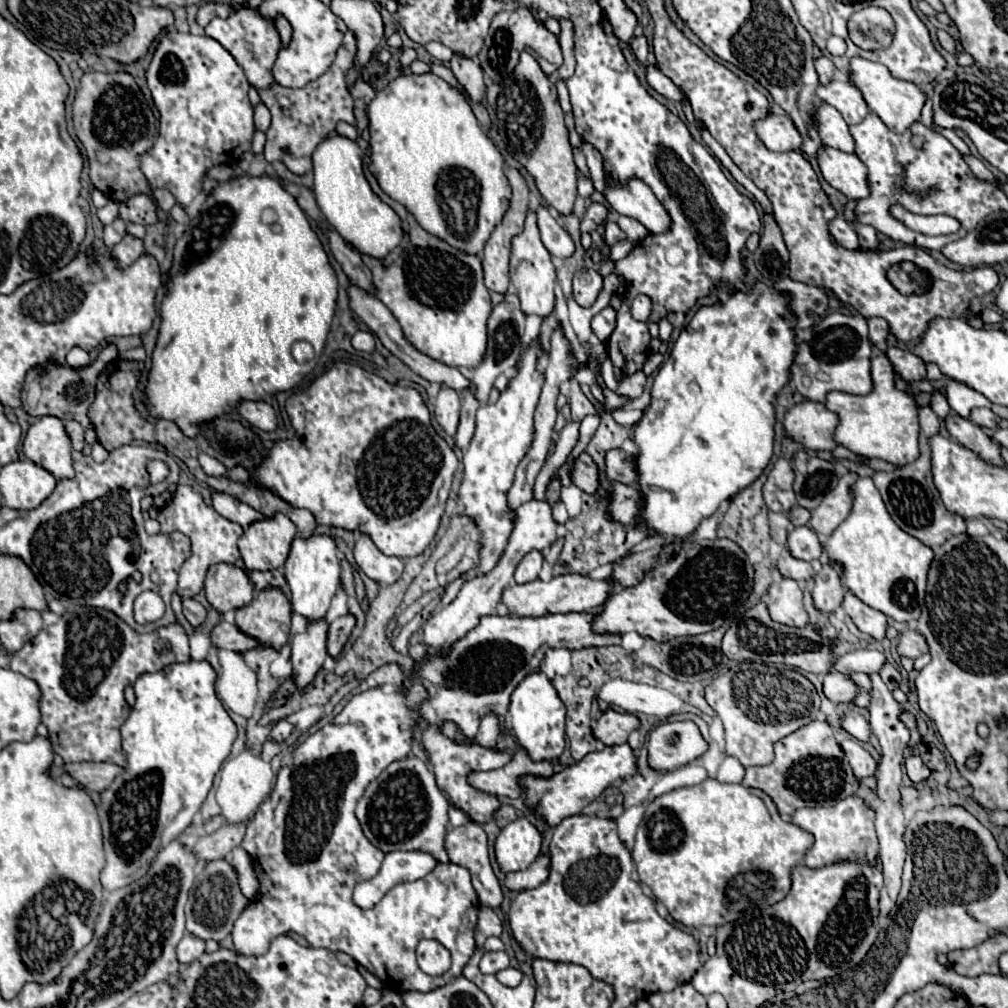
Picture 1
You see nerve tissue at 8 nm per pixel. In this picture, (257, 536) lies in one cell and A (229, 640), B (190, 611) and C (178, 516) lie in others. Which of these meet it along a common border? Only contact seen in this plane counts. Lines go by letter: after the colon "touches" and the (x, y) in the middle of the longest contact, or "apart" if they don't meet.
A: apart
B: apart
C: touches (237, 543)

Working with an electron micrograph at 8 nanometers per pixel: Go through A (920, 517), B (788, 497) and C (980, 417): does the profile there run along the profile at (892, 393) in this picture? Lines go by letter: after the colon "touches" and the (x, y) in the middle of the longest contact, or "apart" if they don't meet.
A: touches (918, 439)
B: apart
C: apart

